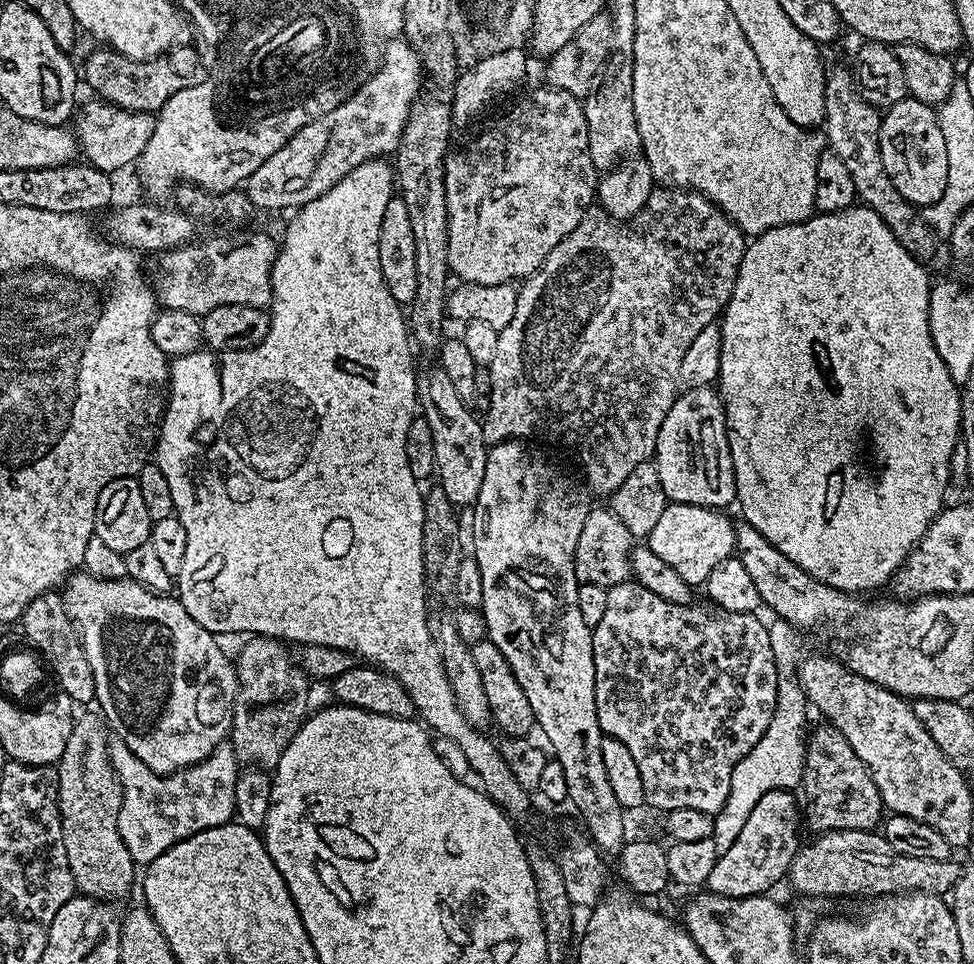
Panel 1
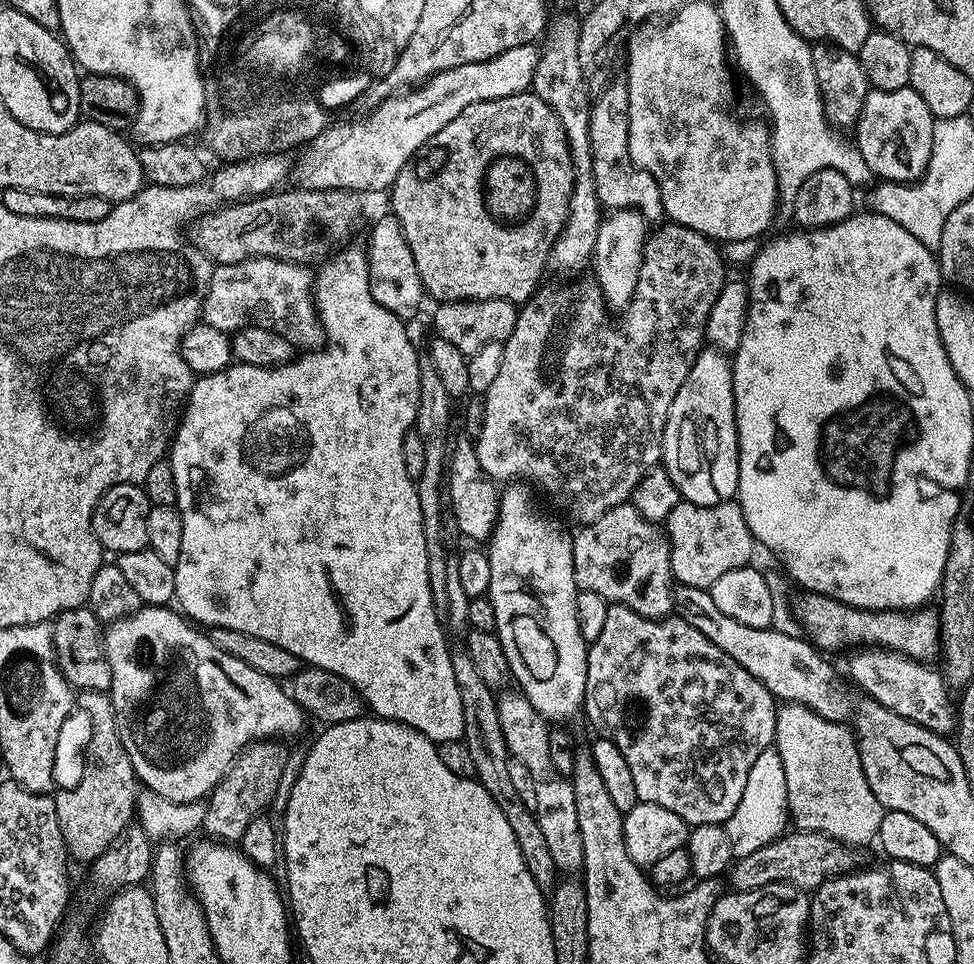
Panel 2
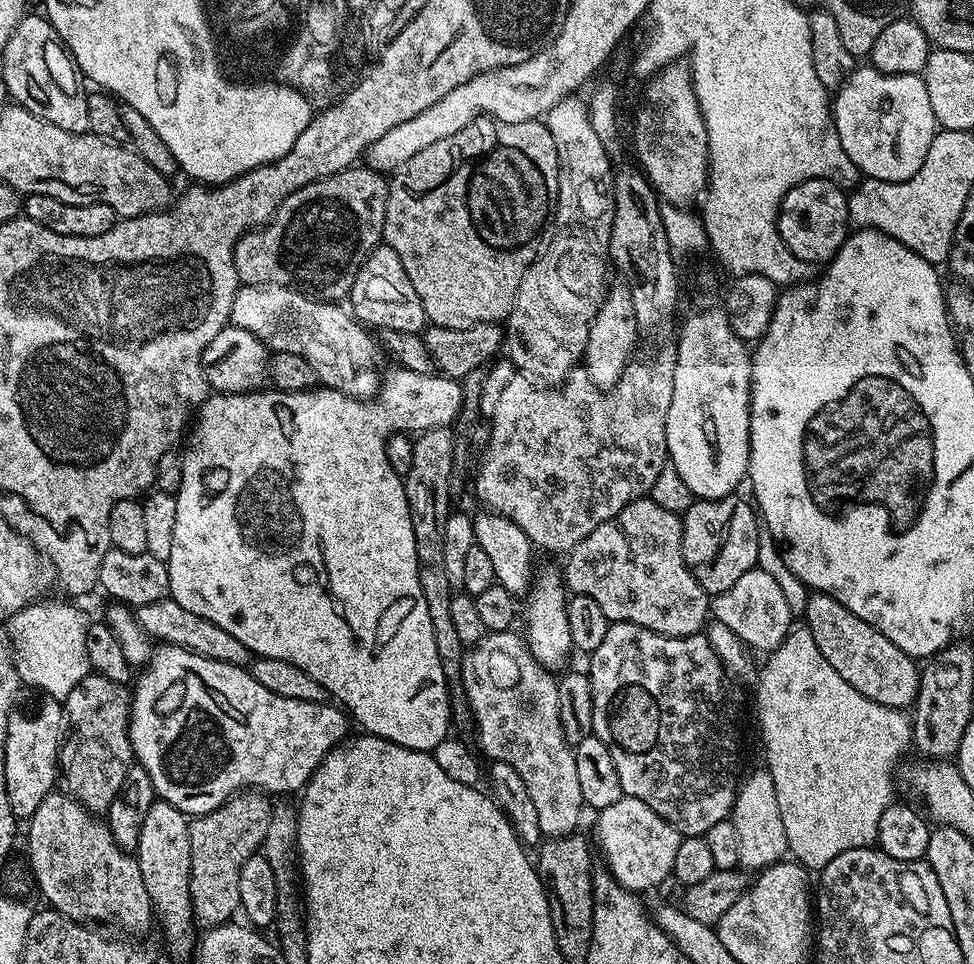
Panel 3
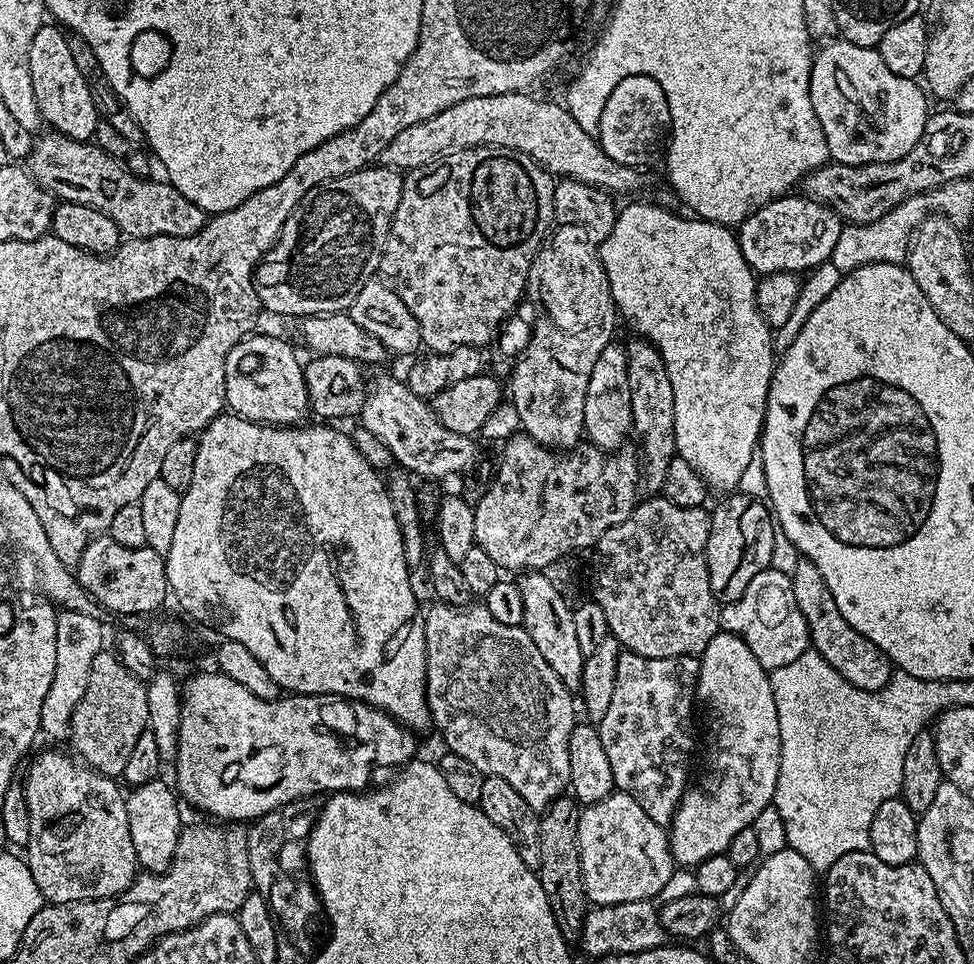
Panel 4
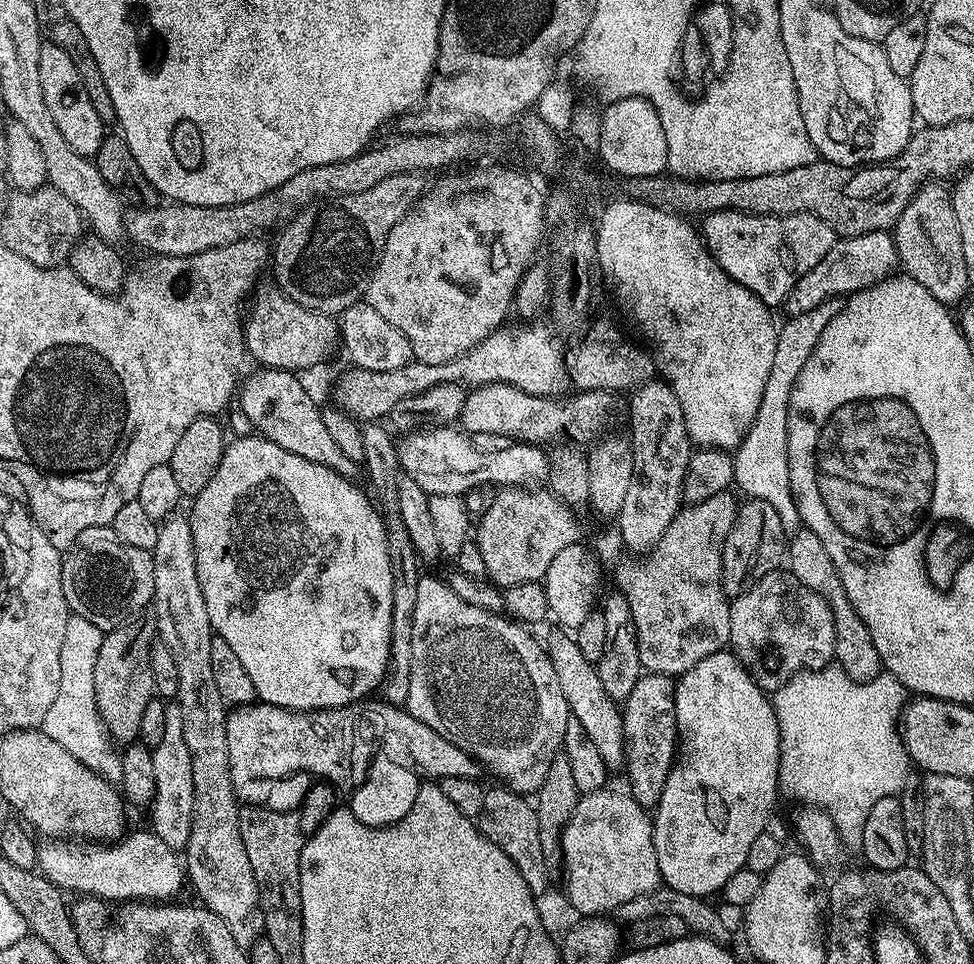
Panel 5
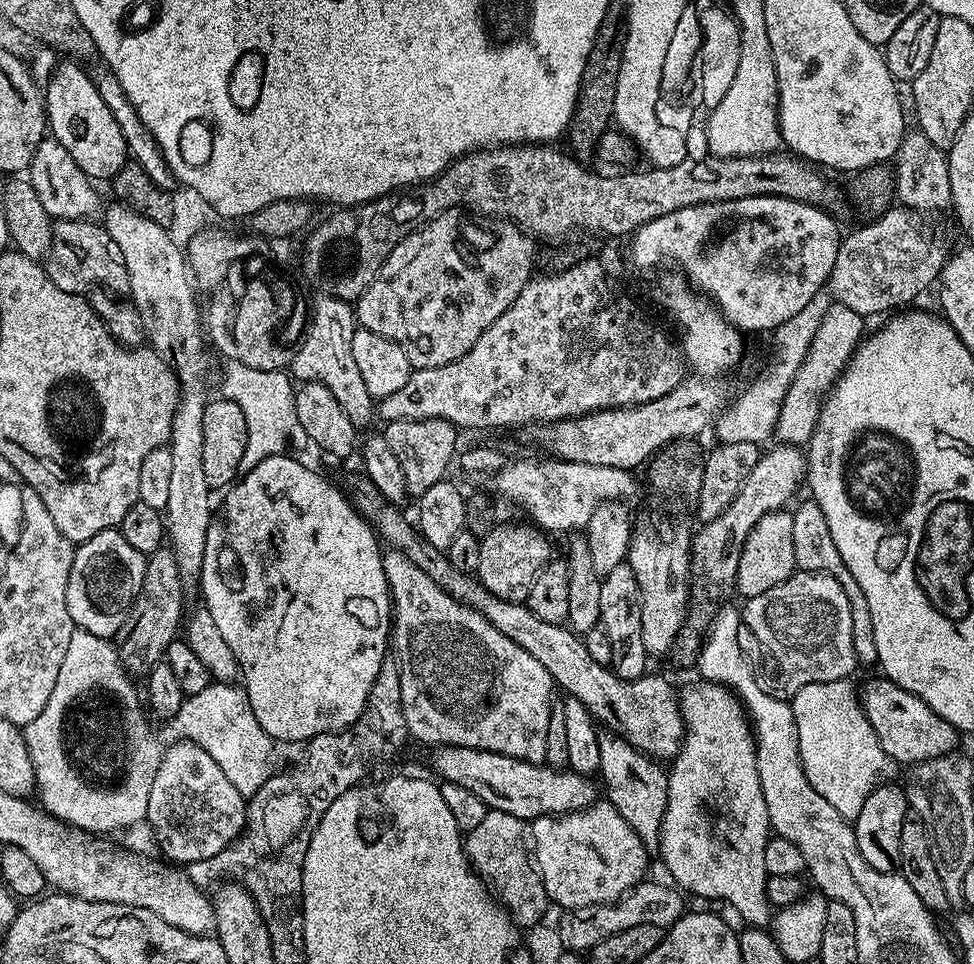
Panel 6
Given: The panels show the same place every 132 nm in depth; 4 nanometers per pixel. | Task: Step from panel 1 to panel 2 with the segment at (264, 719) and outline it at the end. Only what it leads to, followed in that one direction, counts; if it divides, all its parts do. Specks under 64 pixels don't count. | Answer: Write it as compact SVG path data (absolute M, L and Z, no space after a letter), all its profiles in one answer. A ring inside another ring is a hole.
M273 738L257 740L243 748L230 770L226 770L222 782L207 797L202 828L213 841L239 842L250 822L275 798L288 768L288 752L280 744L283 743Z

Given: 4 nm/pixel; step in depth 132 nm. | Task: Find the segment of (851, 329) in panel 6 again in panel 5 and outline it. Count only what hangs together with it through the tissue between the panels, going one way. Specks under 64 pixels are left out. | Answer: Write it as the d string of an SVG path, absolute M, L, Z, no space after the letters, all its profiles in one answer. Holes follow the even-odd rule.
M833 298L810 312L789 317L786 324L782 324L777 331L774 359L770 366L769 377L766 378L765 389L759 402L758 412L748 427L743 441L735 449L733 464L735 474L733 483L740 488L747 497L757 498L769 502L782 521L785 535L791 536L800 527L796 500L793 498L792 488L789 486L788 460L788 406L789 396L793 390L793 382L805 365L814 346L816 337L821 330L837 316L842 307L839 299Z

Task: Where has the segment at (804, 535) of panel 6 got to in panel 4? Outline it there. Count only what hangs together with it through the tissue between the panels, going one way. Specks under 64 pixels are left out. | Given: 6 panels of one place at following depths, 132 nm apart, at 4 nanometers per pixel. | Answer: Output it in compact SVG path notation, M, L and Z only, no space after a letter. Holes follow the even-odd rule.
M802 558L791 577L794 602L798 602L798 610L802 610L802 618L806 618L808 623L811 647L819 656L826 658L826 662L830 662L830 666L834 666L834 670L846 678L846 682L858 686L858 690L877 692L885 688L894 671L892 661L882 654L882 650L878 650L878 646L874 646L874 642L858 634L858 630L854 630L854 626L850 626L842 614L838 614L834 594L830 594L826 578L822 578L822 570L818 570L814 562Z

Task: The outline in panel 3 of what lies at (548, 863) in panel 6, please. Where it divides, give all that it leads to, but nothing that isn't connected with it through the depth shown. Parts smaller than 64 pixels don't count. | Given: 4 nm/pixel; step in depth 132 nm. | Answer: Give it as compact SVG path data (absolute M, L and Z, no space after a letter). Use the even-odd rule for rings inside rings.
M624 795L614 806L599 809L596 820L598 852L604 855L606 871L623 888L644 894L647 888L656 888L667 876L673 875L674 858L678 858L681 834L666 818L654 814L646 802ZM600 843L600 848L599 844Z

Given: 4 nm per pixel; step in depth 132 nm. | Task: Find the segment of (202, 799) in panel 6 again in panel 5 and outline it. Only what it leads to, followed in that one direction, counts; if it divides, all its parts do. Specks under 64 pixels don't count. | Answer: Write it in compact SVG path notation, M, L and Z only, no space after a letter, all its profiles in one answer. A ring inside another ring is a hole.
M175 702L168 704L162 742L158 742L158 746L152 749L152 757L156 793L150 805L151 831L162 838L166 846L177 850L187 849L194 814L194 778L190 770L190 750L186 750L186 738L182 738L182 710Z

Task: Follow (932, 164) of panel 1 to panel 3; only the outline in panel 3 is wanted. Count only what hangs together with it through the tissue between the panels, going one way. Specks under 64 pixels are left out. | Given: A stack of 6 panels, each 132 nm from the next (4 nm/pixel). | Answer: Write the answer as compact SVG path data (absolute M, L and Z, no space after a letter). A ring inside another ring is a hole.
M857 66L844 79L843 84L835 89L831 105L838 142L842 142L842 150L850 154L850 162L854 162L854 166L865 177L883 180L885 184L897 184L918 174L922 162L926 162L926 150L930 150L930 142L938 131L934 110L930 110L930 94L926 94L923 75L882 74L871 66Z

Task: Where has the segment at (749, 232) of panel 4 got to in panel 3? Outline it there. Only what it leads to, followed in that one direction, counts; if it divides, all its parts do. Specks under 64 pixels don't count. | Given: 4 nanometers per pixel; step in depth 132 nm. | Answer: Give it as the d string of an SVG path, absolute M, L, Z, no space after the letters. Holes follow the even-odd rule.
M807 180L794 186L782 198L780 211L776 213L776 228L782 242L798 258L817 266L827 265L850 235L845 189L832 180Z

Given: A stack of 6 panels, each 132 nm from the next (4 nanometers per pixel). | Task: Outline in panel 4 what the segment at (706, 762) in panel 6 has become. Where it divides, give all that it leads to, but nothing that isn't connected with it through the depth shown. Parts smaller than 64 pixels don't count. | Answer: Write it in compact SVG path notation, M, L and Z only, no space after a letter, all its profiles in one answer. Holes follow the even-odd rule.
M719 631L714 634L714 638L710 638L710 646L706 646L706 650L699 657L700 673L698 674L698 682L696 683L696 695L699 703L704 704L704 708L708 711L708 769L704 772L704 777L700 781L693 783L688 791L684 793L680 800L679 806L676 808L675 814L672 815L672 823L668 832L668 844L672 848L672 859L677 865L689 864L695 866L706 862L706 858L711 856L722 856L727 853L730 842L734 842L740 830L751 828L754 818L758 818L758 814L762 814L762 810L772 804L772 799L776 793L778 786L778 770L780 769L780 731L778 730L778 706L774 706L774 690L772 689L772 677L769 669L762 666L762 662L758 662L758 658L754 658L754 653L750 650L750 646L746 646L746 642L742 642L742 638L738 638L734 634L726 631Z

